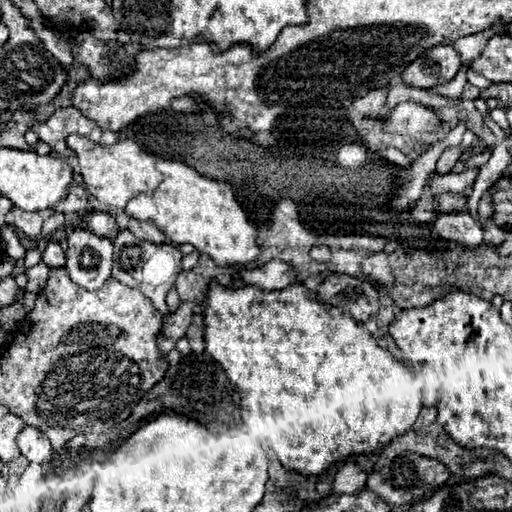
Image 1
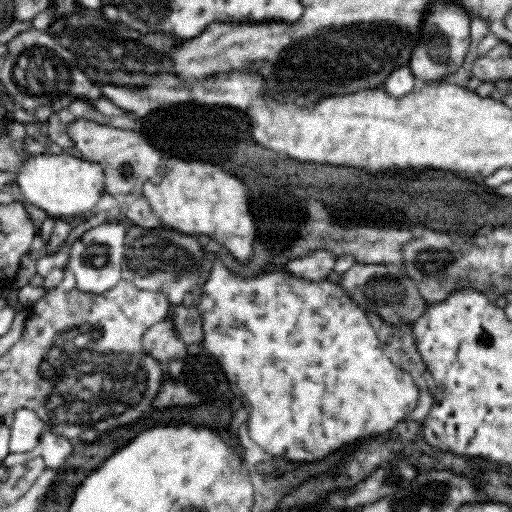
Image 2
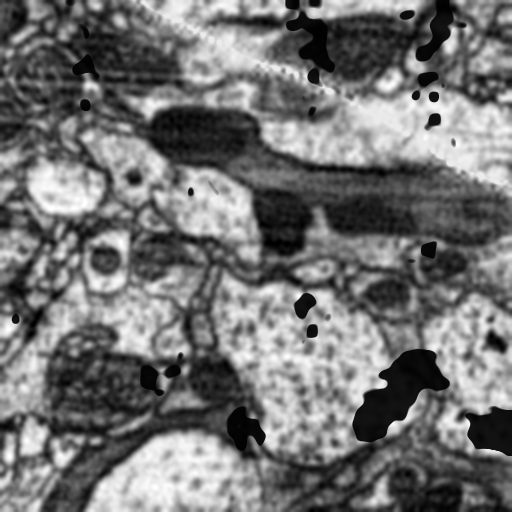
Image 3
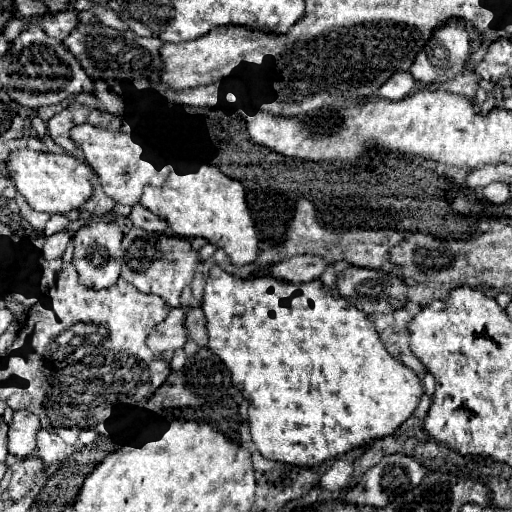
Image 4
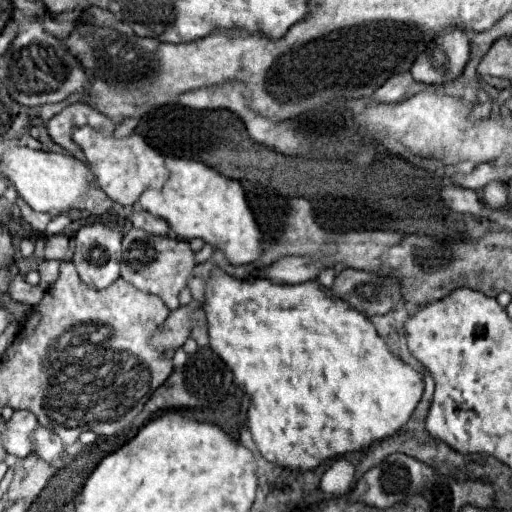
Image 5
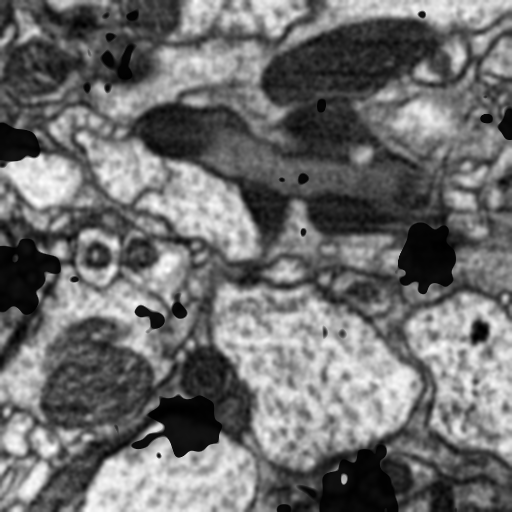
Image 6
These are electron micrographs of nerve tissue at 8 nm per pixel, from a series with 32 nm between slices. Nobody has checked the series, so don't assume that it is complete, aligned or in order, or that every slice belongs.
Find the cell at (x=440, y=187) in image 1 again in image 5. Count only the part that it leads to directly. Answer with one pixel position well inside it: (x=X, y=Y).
(x=484, y=174)

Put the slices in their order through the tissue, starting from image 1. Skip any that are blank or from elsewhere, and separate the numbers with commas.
1, 6, 5, 4, 3, 2

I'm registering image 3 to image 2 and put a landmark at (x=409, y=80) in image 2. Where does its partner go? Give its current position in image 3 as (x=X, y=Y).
(x=400, y=76)

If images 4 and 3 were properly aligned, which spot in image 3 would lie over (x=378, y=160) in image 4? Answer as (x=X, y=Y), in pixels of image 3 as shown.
(x=387, y=164)

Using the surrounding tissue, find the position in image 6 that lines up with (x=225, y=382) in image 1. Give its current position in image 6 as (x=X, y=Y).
(x=233, y=379)

